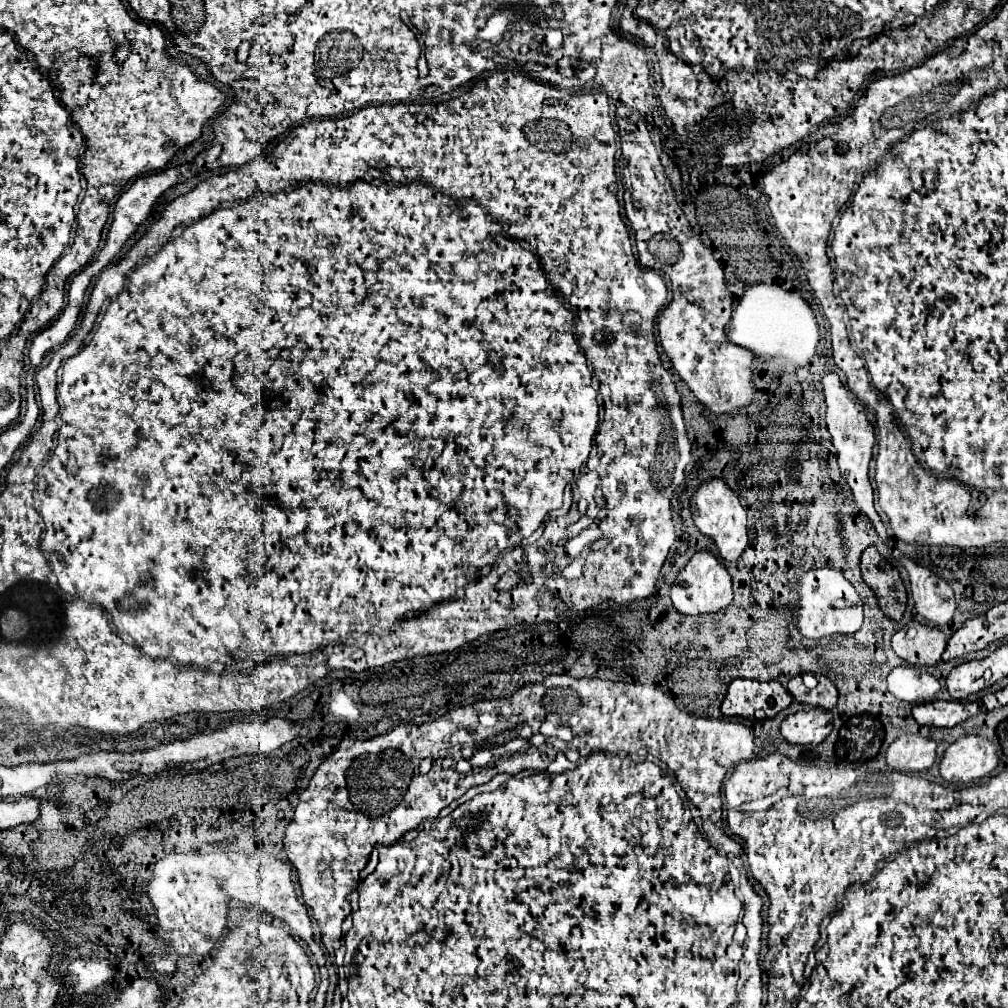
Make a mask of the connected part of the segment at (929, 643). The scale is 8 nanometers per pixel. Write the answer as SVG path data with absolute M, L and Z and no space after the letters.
M911 621L893 635L891 645L901 659L915 667L923 667L935 665L941 659L947 647L947 637L939 627Z

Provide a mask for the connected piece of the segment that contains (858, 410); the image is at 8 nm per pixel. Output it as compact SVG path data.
M827 373L823 377L823 389L825 389L825 399L827 399L827 429L833 437L833 445L839 453L839 457L837 457L839 469L855 495L855 503L857 503L857 499L871 501L873 489L871 489L867 475L869 475L869 461L871 461L873 445L875 445L873 425L867 419L863 405L859 405L859 401L855 401L853 393L843 387L843 383L839 381L839 377L835 373Z

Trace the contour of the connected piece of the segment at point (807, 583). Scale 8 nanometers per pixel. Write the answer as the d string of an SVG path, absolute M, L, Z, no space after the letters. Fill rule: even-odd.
M815 569L807 571L797 581L797 593L801 595L799 603L799 631L805 637L827 637L835 633L855 633L863 625L863 607L861 597L855 587L835 569Z

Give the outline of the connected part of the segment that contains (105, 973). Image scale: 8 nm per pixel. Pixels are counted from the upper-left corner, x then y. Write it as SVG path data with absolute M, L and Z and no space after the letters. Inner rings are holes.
M77 959L69 965L69 973L75 975L77 979L77 985L75 985L77 997L91 993L93 989L113 979L111 965L107 961L97 961L97 959Z

